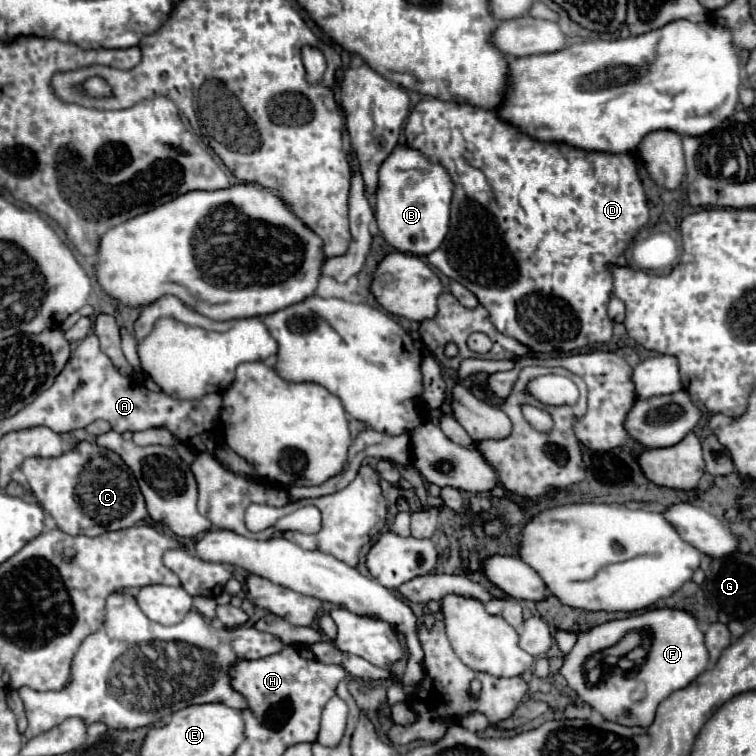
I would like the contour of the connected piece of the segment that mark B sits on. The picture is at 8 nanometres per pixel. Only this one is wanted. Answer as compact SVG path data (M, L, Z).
M397 145L379 167L379 187L375 193L375 199L377 199L375 219L385 241L393 245L397 251L413 253L413 255L429 255L441 245L441 241L445 239L449 231L449 205L453 195L453 181L441 165L439 165L439 185L433 185L431 173L433 173L433 163L425 159L421 151L411 149L407 145Z

